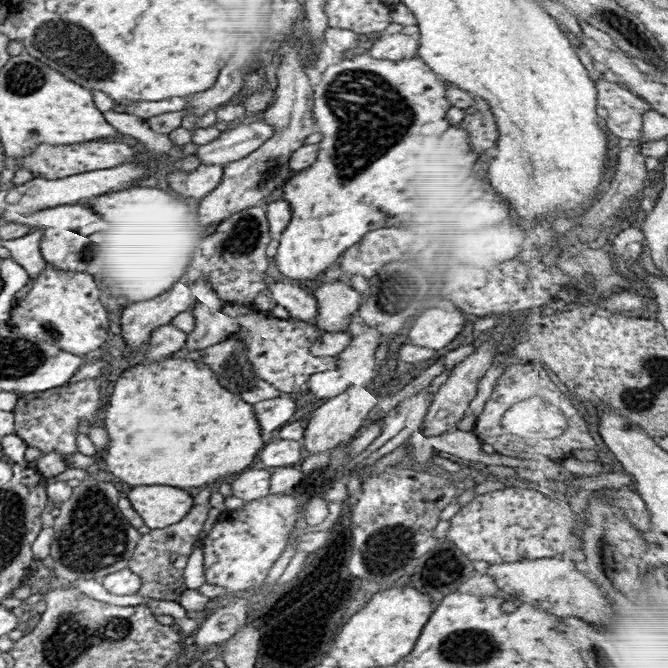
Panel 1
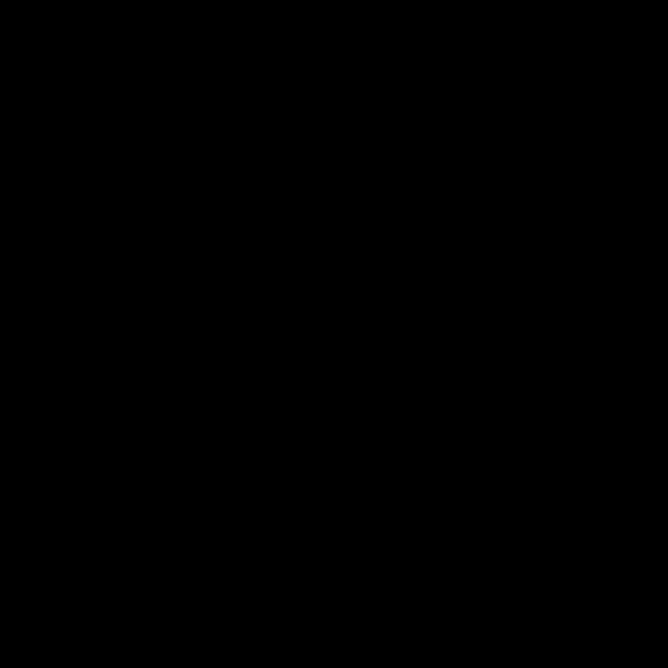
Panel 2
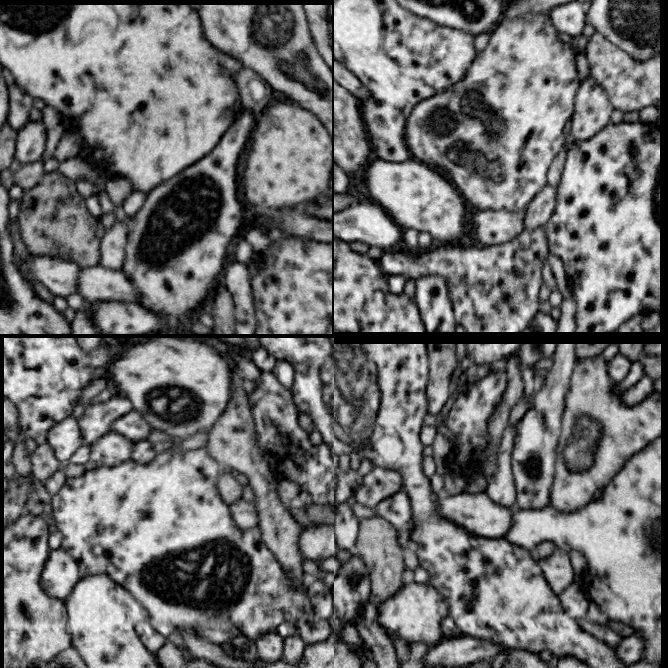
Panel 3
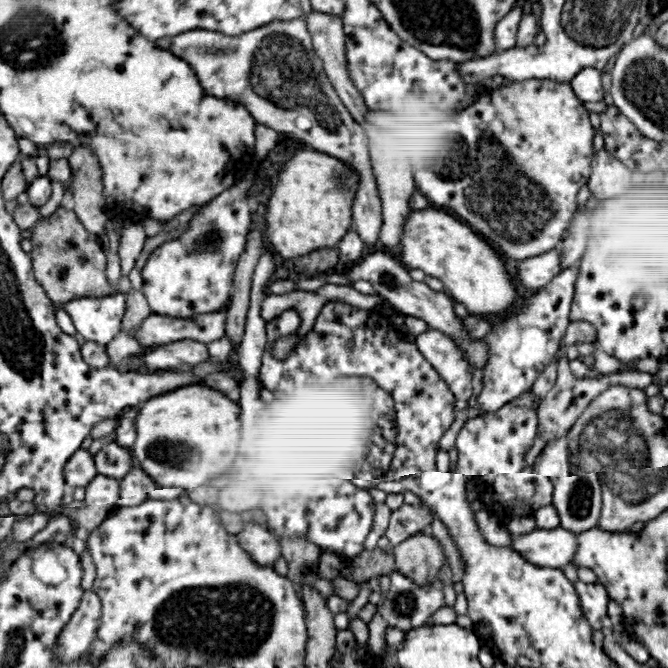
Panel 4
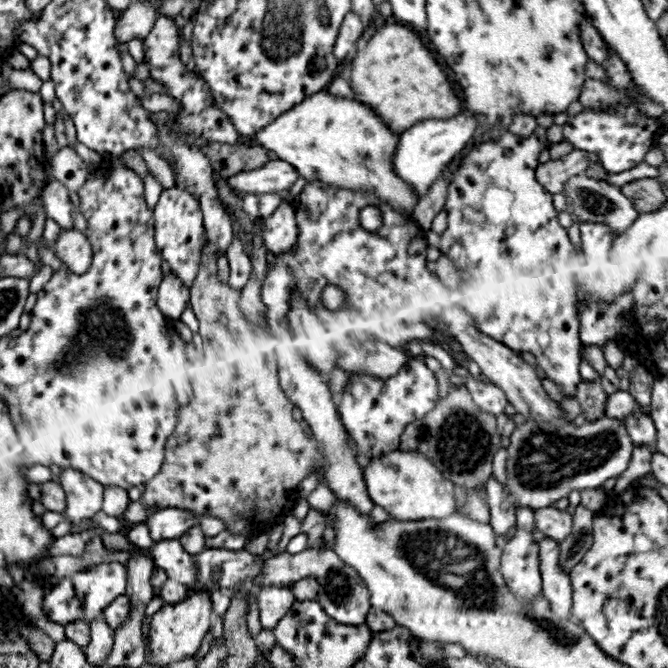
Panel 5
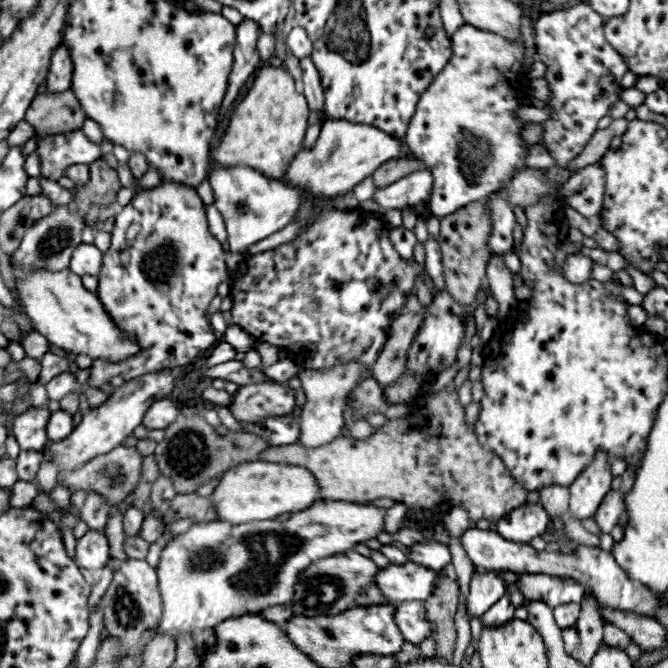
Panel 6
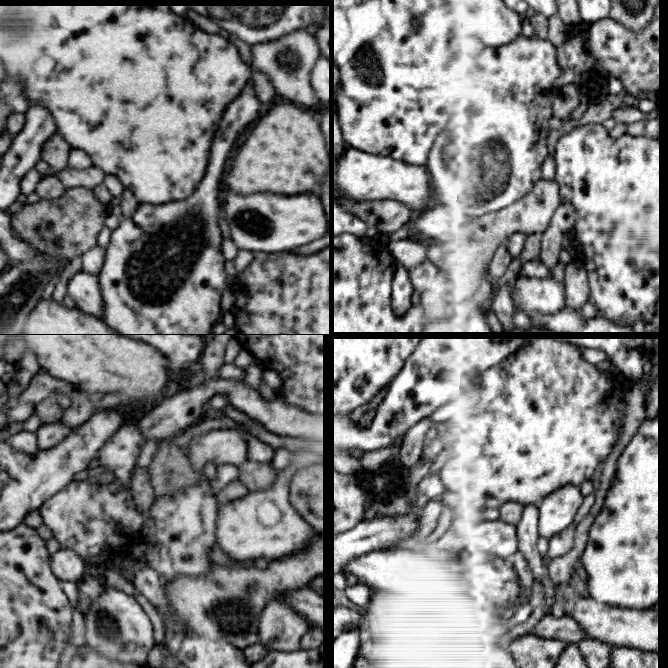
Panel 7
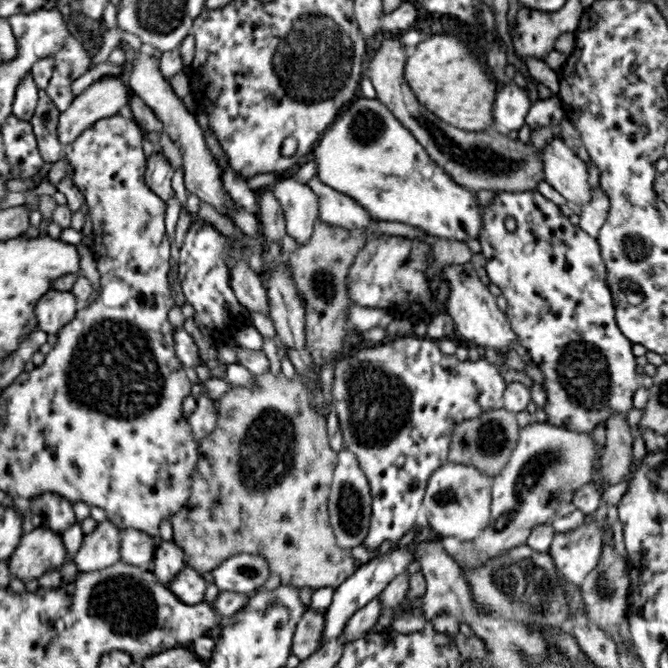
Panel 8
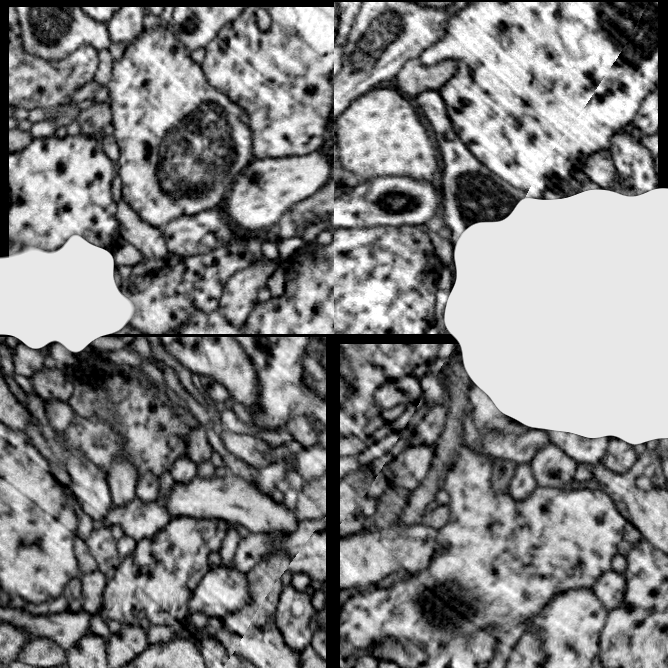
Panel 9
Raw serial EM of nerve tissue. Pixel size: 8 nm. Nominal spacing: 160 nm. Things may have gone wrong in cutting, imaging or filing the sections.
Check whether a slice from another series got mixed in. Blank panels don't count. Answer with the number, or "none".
1

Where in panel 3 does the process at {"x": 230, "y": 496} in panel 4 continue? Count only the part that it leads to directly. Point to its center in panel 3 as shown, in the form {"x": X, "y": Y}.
{"x": 232, "y": 440}

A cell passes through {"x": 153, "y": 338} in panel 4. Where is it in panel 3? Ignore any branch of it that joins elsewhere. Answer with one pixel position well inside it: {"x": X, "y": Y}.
{"x": 98, "y": 284}

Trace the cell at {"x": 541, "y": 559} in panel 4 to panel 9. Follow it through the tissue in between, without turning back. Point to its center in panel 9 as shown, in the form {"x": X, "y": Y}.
{"x": 231, "y": 498}

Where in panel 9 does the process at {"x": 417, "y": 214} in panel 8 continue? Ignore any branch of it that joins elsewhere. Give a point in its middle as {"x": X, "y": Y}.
{"x": 269, "y": 186}

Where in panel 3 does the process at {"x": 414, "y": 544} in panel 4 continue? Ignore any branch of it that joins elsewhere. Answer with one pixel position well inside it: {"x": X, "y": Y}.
{"x": 375, "y": 544}

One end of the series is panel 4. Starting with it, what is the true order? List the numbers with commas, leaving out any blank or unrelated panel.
4, 3, 9, 7, 6, 5, 8

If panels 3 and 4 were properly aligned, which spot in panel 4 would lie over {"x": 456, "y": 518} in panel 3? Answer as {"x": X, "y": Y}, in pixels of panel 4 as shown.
{"x": 501, "y": 549}

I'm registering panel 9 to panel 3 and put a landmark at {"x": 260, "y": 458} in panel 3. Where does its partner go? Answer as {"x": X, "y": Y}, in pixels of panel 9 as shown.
{"x": 419, "y": 486}

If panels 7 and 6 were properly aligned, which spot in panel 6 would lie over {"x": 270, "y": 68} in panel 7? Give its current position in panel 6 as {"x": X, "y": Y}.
{"x": 261, "y": 39}

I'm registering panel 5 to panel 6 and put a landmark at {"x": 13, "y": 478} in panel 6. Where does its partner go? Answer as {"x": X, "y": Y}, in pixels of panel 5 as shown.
{"x": 650, "y": 464}

